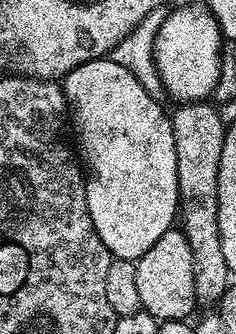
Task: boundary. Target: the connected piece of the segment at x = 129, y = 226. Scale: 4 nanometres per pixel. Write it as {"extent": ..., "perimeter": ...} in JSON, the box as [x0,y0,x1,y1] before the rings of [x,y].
{"extent":[60,56,180,262],"perimeter":[[[110,56],[93,58],[72,68],[72,72],[68,72],[66,77],[61,79],[60,85],[66,97],[68,122],[72,127],[73,141],[76,143],[76,154],[86,173],[86,199],[88,200],[88,212],[92,216],[92,224],[96,228],[100,240],[104,240],[104,244],[114,258],[134,262],[140,256],[144,256],[144,252],[148,252],[148,248],[152,248],[152,244],[156,244],[156,240],[160,240],[160,236],[164,236],[164,232],[172,229],[180,214],[178,211],[178,181],[176,180],[176,140],[172,136],[170,114],[161,106],[163,103],[159,99],[145,91],[144,84],[135,71],[114,63]]]}

